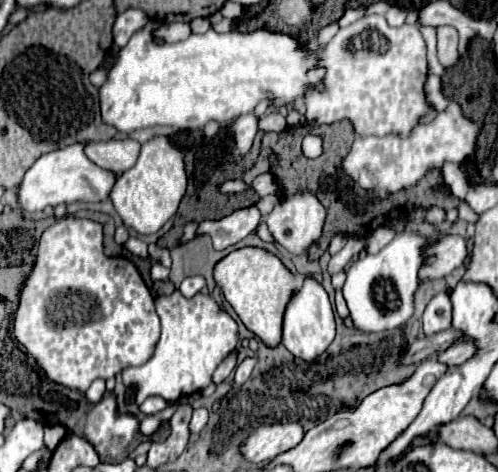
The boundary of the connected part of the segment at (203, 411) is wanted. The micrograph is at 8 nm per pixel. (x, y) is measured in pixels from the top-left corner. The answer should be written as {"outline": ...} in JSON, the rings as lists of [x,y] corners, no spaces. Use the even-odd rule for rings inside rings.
{"outline":[[[195,408],[195,410],[193,410],[193,418],[191,418],[191,424],[189,424],[191,434],[199,434],[199,432],[205,428],[207,416],[209,416],[207,408]]]}

